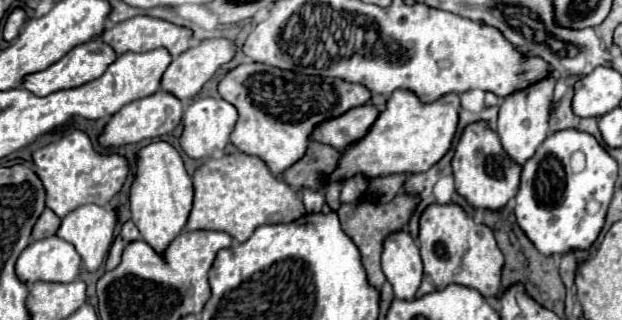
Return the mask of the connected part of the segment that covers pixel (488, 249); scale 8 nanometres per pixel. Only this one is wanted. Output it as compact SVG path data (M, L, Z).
M446 203L446 205L428 205L422 215L420 215L420 255L424 261L424 277L422 277L422 285L418 289L418 297L436 291L436 289L444 289L450 283L460 283L472 289L478 289L484 297L496 297L500 291L500 273L502 273L502 265L504 265L504 257L496 245L494 233L490 227L474 223L474 219L456 203Z

